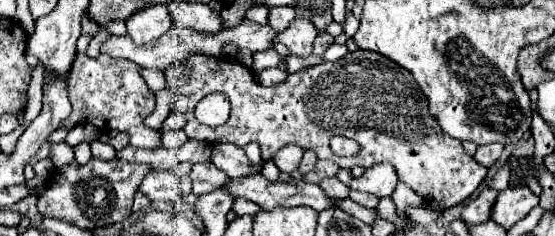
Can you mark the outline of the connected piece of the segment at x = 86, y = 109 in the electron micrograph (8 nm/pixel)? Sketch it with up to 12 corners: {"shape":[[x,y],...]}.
{"shape":[[77,54],[69,78],[73,112],[157,148],[145,126],[155,110],[135,62]]}

